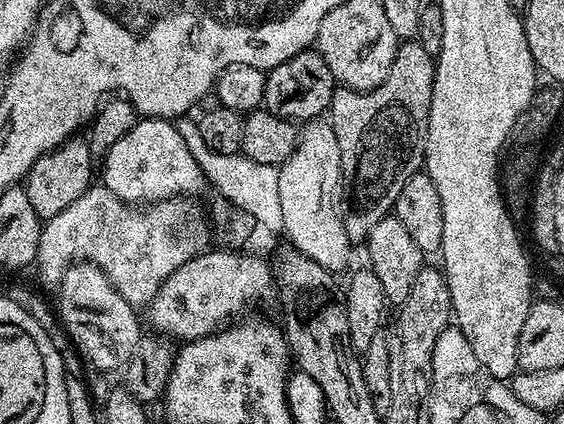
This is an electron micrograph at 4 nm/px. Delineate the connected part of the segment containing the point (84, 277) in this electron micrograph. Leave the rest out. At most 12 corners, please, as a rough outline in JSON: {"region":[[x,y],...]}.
{"region":[[77,262],[60,281],[63,331],[101,372],[143,337],[105,271]]}

